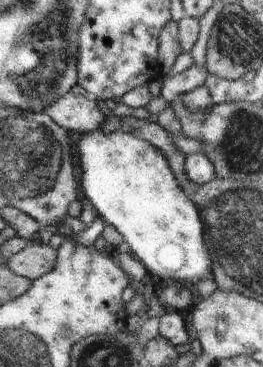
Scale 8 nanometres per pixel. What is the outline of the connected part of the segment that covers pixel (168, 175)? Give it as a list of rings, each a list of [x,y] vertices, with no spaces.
[[[98,126],[96,130],[80,135],[77,151],[80,156],[78,159],[82,169],[84,196],[106,224],[114,226],[122,234],[124,248],[140,260],[148,274],[163,281],[180,283],[193,289],[202,278],[210,276],[212,262],[206,250],[204,224],[200,220],[198,208],[176,182],[162,152],[150,142],[121,129],[104,132],[103,126]]]

